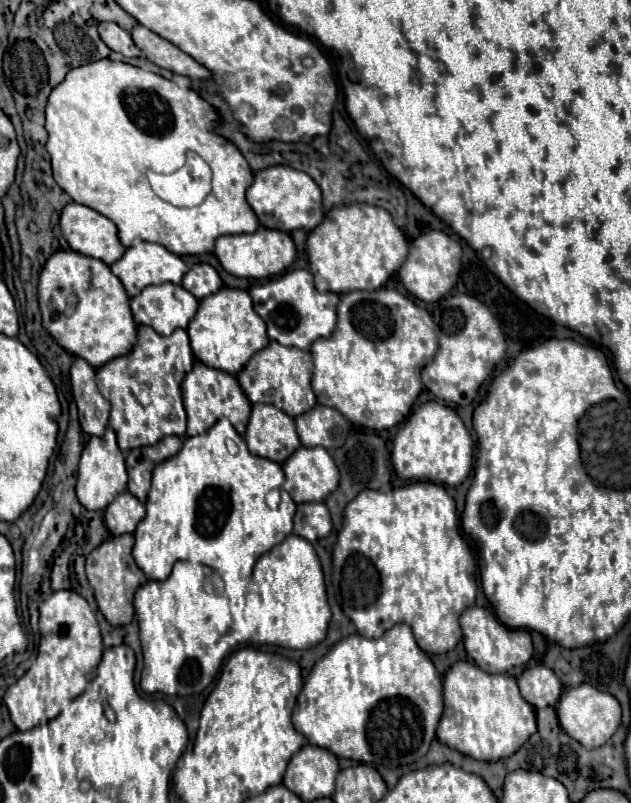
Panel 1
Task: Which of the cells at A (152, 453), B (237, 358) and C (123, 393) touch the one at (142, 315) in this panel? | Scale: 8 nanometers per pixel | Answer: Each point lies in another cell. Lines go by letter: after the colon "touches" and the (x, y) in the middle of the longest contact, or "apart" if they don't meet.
A: apart
B: touches (193, 315)
C: touches (160, 334)

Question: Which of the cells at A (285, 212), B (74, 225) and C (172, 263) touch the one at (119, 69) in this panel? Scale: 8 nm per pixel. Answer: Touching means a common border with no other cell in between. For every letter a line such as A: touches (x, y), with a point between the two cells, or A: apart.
A: touches (247, 200)
B: touches (103, 216)
C: touches (159, 244)

